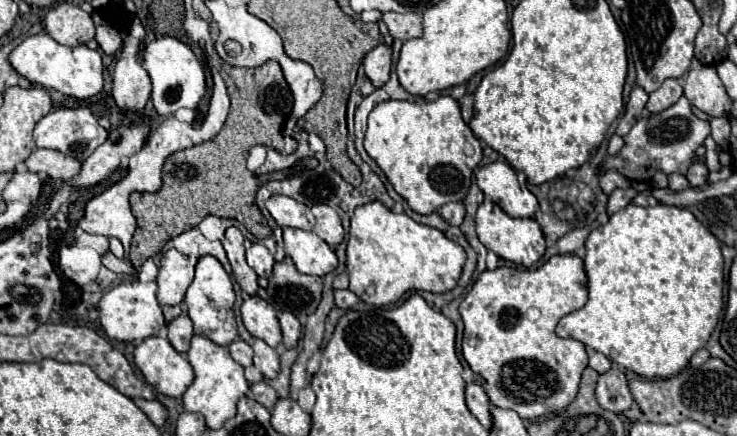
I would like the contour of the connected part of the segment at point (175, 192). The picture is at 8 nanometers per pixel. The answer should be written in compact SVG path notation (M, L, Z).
M265 62L257 68L223 64L221 76L225 78L231 98L231 110L217 138L171 154L163 166L163 188L155 194L133 192L129 198L133 216L137 218L137 232L131 240L129 254L133 266L141 266L147 258L159 254L169 238L195 228L209 214L239 220L259 240L271 236L271 228L255 204L255 194L259 190L257 176L245 168L245 160L249 150L257 144L273 146L283 154L297 149L294 139L281 134L285 122L283 114L289 114L293 96L277 62Z

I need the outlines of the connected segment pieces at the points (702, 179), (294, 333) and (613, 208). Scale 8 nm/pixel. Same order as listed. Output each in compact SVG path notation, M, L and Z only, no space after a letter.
M697 162L697 164L693 164L693 166L689 168L687 180L689 180L691 186L703 186L703 184L707 184L707 174L709 174L707 166L705 166L703 162Z
M281 312L279 322L281 322L281 330L283 330L285 348L295 348L297 342L299 342L299 336L301 336L299 320L291 312Z
M627 188L627 190L613 190L611 196L609 196L609 202L607 202L607 214L613 216L617 210L625 208L633 198L635 198L637 190L633 188Z

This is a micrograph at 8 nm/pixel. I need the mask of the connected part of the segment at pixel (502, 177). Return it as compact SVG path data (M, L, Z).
M491 162L475 174L479 190L489 196L511 218L533 218L537 198L519 184L517 172L507 162Z

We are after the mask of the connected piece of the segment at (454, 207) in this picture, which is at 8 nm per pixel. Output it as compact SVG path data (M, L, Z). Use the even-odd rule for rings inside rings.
M447 202L445 206L441 206L439 214L451 224L451 226L461 226L463 216L465 216L465 208L461 202Z

